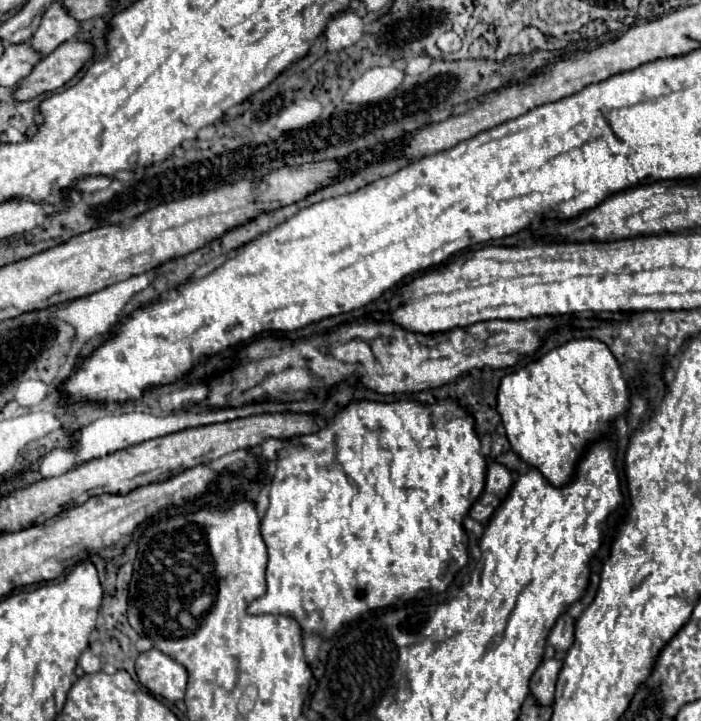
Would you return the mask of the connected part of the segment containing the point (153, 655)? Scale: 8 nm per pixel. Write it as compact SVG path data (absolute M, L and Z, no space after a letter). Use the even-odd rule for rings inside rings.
M157 648L139 654L135 662L135 672L139 682L151 694L171 702L183 700L187 688L187 670Z

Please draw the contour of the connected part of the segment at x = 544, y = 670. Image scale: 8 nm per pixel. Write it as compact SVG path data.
M547 658L541 662L541 666L531 676L531 694L539 700L539 704L551 704L555 696L555 682L557 674L561 670L563 662L561 658Z

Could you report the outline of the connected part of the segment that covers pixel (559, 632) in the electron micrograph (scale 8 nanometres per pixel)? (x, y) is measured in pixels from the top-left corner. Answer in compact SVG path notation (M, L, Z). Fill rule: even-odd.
M563 612L549 634L549 644L553 644L557 652L567 652L573 644L573 628L575 628L575 618L569 612Z

